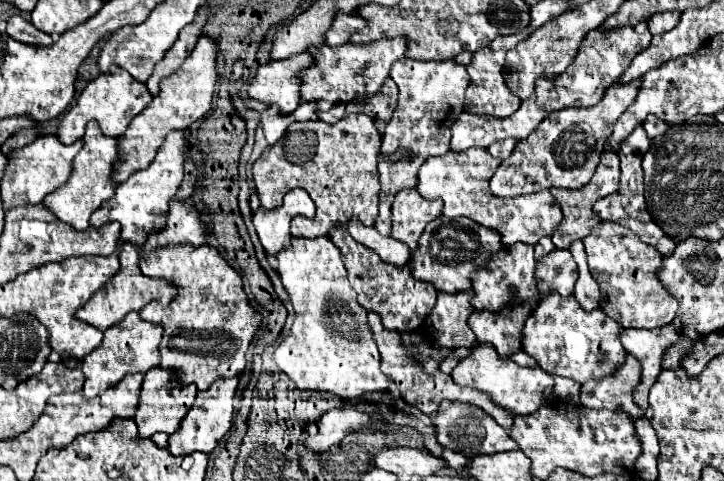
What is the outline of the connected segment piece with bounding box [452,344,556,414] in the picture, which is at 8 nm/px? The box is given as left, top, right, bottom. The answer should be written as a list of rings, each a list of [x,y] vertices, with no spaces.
[[[476,344],[470,348],[470,354],[462,358],[456,368],[452,370],[452,380],[458,386],[470,386],[482,392],[488,392],[498,406],[504,406],[518,414],[532,414],[540,406],[554,404],[556,398],[552,396],[552,376],[540,368],[526,368],[518,366],[512,358],[498,356],[492,344]]]

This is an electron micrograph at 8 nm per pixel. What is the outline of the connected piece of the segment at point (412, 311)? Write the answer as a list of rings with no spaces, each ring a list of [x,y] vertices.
[[[334,228],[334,232],[330,232],[330,240],[340,248],[344,256],[344,266],[348,270],[350,284],[356,290],[358,304],[366,310],[378,312],[384,328],[396,332],[414,332],[424,324],[438,298],[438,290],[432,282],[416,280],[410,272],[410,266],[386,264],[380,260],[380,256],[374,256],[374,252],[354,242],[348,232],[342,232],[342,228]]]

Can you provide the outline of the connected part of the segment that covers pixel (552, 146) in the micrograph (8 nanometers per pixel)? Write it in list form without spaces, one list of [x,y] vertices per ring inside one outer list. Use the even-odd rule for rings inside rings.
[[[640,80],[628,84],[614,84],[606,96],[588,108],[564,108],[550,112],[546,120],[526,140],[518,140],[510,158],[502,160],[490,180],[490,190],[496,196],[520,196],[548,188],[582,188],[594,174],[604,152],[606,140],[612,136],[614,124],[622,112],[634,102],[640,90]],[[578,128],[578,132],[572,132]]]

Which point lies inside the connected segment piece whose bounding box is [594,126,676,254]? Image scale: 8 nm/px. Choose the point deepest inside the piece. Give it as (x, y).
(626, 206)

